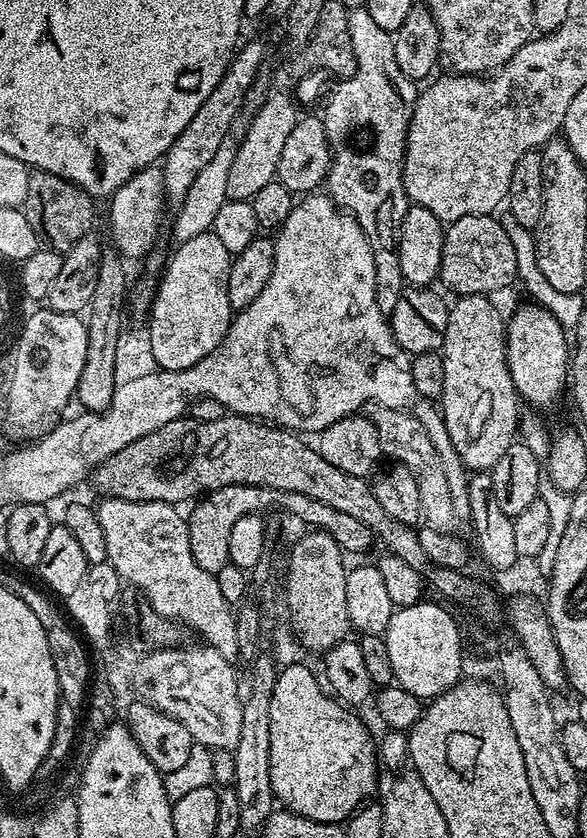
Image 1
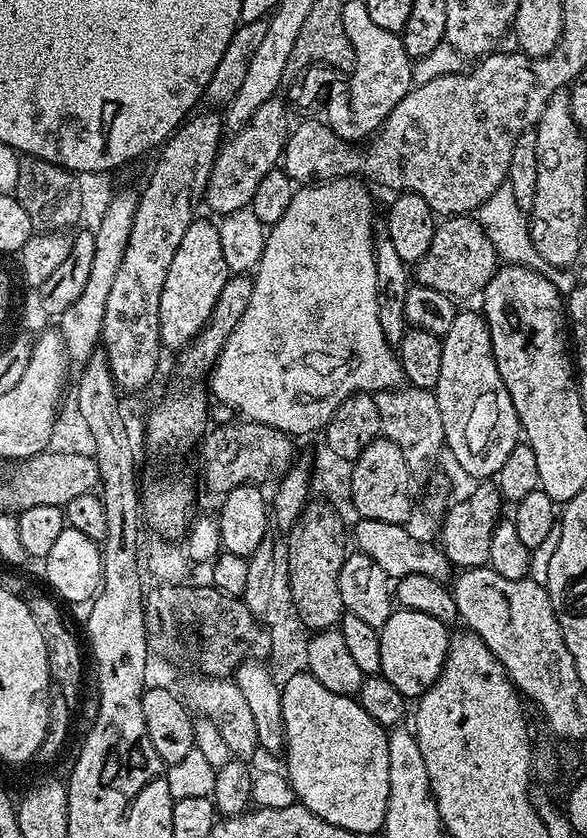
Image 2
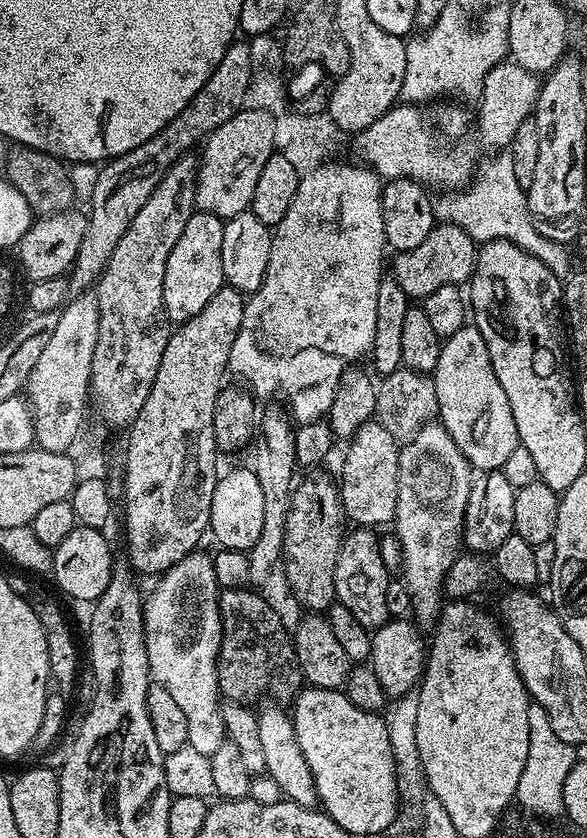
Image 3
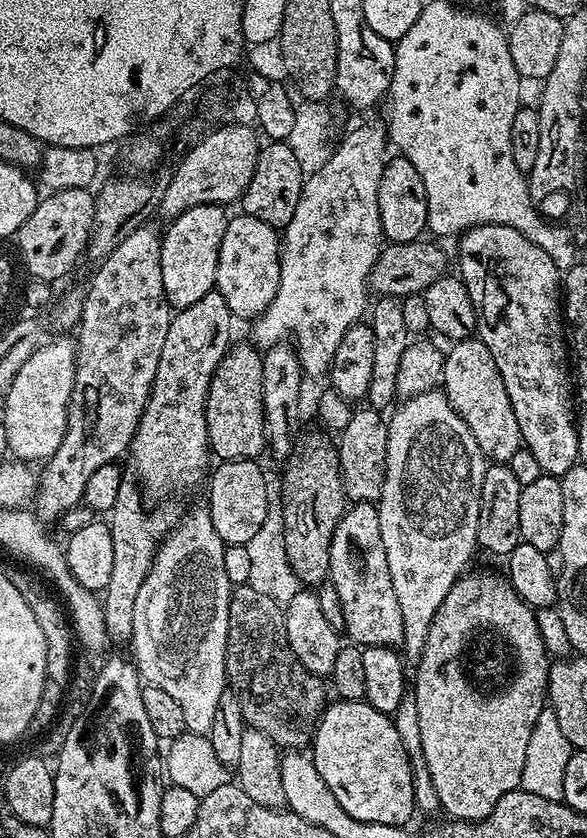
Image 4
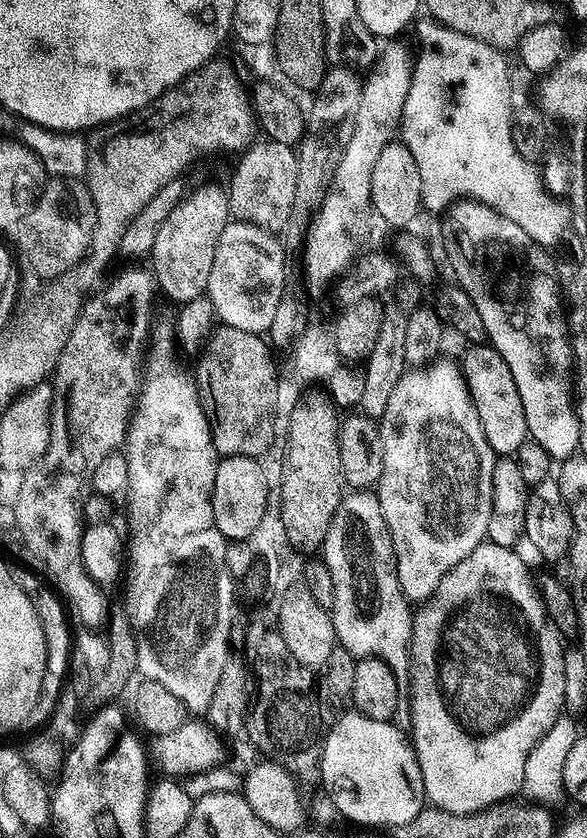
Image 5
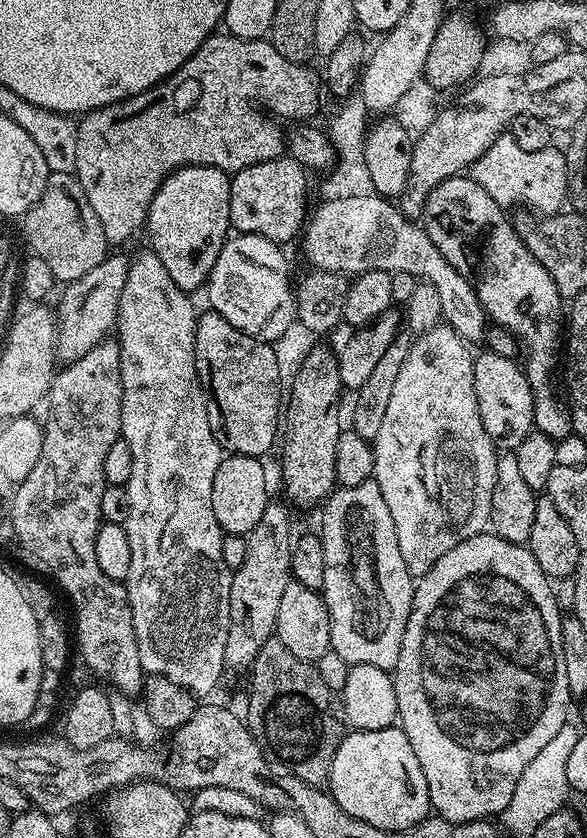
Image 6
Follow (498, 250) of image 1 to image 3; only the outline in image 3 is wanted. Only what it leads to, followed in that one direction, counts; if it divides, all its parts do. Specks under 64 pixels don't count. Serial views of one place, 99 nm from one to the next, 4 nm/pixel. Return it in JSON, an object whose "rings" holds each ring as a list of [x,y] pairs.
{"rings":[[[440,222],[430,230],[430,234],[426,234],[426,242],[422,242],[422,246],[395,253],[396,261],[392,264],[390,276],[398,282],[398,286],[402,286],[409,298],[425,298],[442,286],[467,285],[471,281],[472,271],[476,268],[477,251],[477,241],[472,240],[462,229]]]}

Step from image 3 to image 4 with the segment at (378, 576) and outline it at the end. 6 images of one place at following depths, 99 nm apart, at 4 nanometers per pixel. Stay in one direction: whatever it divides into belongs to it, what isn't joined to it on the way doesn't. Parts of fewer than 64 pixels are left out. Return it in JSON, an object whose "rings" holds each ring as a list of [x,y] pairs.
{"rings":[[[356,502],[345,511],[344,517],[334,530],[334,538],[330,546],[330,582],[338,590],[338,598],[342,598],[342,614],[344,615],[344,632],[355,645],[372,647],[397,647],[403,638],[402,610],[398,610],[398,598],[394,594],[394,582],[390,582],[390,566],[386,566],[386,546],[382,546],[382,530],[380,529],[380,513],[372,502]]]}

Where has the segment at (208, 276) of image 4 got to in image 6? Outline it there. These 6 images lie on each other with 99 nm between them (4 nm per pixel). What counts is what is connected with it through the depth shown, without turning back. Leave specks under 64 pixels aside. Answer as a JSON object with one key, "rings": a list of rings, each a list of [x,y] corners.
{"rings":[[[191,164],[165,178],[150,202],[146,225],[148,240],[152,243],[149,244],[150,251],[162,262],[162,266],[166,266],[170,278],[174,278],[174,286],[186,293],[196,294],[199,288],[201,291],[207,285],[214,262],[218,262],[218,254],[230,235],[231,185],[229,173]]]}

